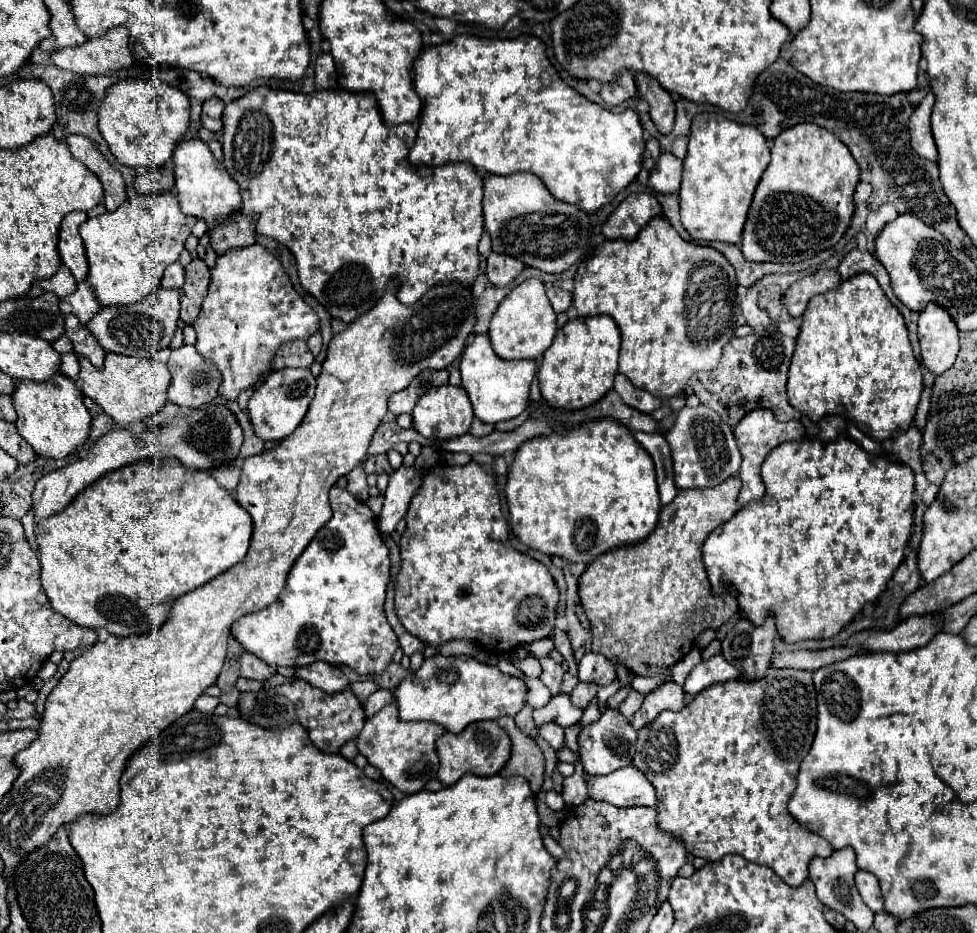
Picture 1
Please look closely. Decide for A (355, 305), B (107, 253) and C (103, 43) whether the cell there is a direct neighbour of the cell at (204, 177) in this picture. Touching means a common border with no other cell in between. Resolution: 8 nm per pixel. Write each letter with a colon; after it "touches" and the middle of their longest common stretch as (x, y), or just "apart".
A: touches (235, 183)
B: touches (181, 210)
C: apart

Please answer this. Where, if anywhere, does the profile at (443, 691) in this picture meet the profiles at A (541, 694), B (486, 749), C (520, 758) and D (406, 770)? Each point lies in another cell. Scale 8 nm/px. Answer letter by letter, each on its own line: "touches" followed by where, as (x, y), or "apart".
A: touches (526, 688)
B: touches (470, 723)
C: touches (506, 716)
D: touches (417, 720)

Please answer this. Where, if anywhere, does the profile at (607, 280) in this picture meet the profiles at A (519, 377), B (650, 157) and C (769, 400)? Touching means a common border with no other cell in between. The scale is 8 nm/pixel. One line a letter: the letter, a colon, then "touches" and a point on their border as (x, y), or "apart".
A: apart
B: apart
C: touches (715, 366)

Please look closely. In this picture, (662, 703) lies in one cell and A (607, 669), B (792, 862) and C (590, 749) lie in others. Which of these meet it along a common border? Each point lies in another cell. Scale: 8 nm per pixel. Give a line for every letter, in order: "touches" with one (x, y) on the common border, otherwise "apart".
A: apart
B: touches (658, 713)
C: touches (631, 725)

